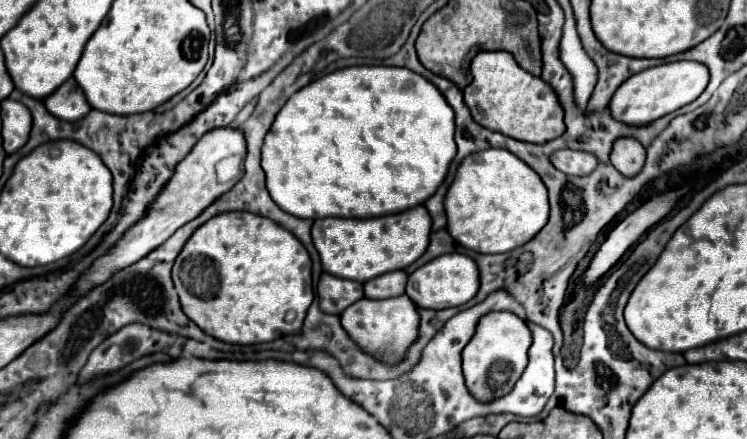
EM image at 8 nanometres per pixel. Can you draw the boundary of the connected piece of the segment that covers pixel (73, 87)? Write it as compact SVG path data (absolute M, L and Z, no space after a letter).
M69 78L51 96L47 96L45 106L55 118L65 120L65 122L75 122L75 120L83 118L85 114L89 114L89 110L91 110L81 88L77 86L75 78Z

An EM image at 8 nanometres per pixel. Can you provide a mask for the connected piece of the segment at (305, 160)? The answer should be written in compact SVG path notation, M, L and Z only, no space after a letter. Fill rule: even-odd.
M351 66L351 68L331 72L323 78L319 78L319 80L311 82L309 86L295 92L287 100L287 104L277 114L275 124L271 126L271 130L265 136L261 166L267 174L267 190L269 190L271 198L287 214L293 214L297 218L327 218L327 216L335 216L335 218L377 218L377 216L387 216L387 214L399 214L403 210L425 204L425 200L435 194L435 190L439 188L439 184L447 176L451 160L457 154L453 136L455 136L455 112L451 110L451 106L447 106L447 100L443 98L443 94L439 94L439 90L435 90L435 86L429 80L425 80L423 76L419 76L419 74L415 74L407 68Z

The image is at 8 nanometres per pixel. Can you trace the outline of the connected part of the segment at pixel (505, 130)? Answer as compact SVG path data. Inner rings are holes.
M479 52L471 62L471 74L473 82L463 90L463 96L471 116L481 126L533 144L545 144L565 132L565 114L559 96L547 86L547 82L543 82L543 78L527 74L527 70L515 62L513 54Z

